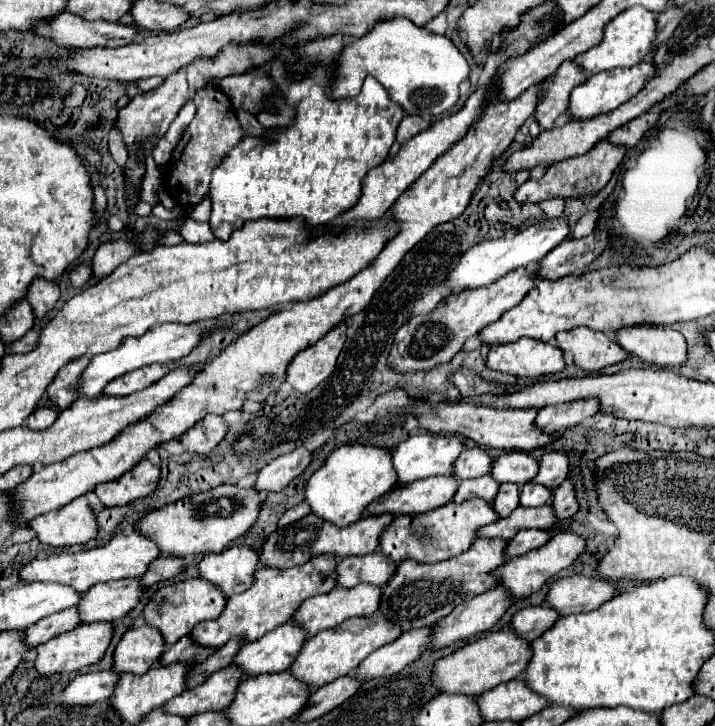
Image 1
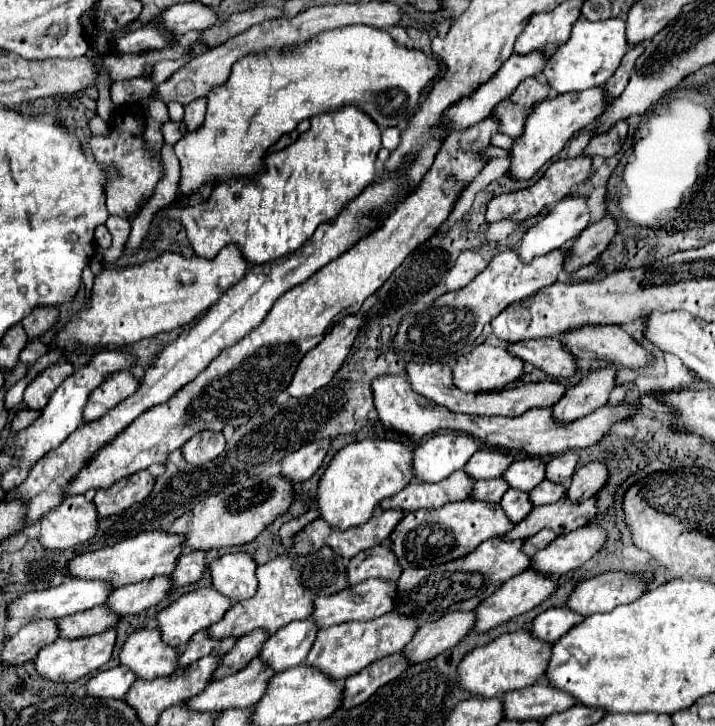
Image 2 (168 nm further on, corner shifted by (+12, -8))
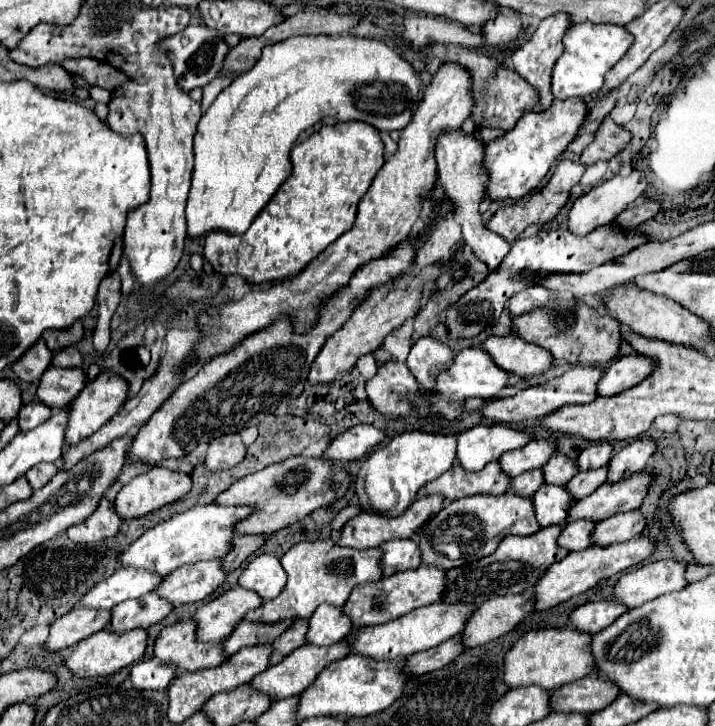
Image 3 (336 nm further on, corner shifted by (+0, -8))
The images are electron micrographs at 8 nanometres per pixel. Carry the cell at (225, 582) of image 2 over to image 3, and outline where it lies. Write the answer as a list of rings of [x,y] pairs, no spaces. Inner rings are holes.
[[[262,553],[254,557],[244,569],[238,579],[238,585],[258,593],[264,601],[274,599],[286,583],[284,569],[280,567],[280,561],[274,555]]]

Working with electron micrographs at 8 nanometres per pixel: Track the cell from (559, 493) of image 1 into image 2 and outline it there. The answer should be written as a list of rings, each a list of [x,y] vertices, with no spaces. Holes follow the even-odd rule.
[[[590,461],[588,465],[576,469],[566,497],[570,501],[584,501],[588,497],[594,497],[606,485],[606,481],[608,465],[604,461]]]

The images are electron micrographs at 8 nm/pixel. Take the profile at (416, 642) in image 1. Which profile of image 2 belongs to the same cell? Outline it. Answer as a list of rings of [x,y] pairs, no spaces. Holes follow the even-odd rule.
[[[452,611],[438,621],[424,623],[414,639],[404,647],[404,653],[412,663],[432,659],[446,649],[456,647],[474,627],[476,611]]]

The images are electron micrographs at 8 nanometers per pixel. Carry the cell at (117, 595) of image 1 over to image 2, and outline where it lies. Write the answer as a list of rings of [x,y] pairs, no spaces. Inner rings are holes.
[[[152,577],[144,579],[140,583],[124,585],[112,591],[108,597],[108,607],[118,615],[134,615],[144,609],[150,609],[158,605],[162,599],[166,599],[172,591],[172,577]]]

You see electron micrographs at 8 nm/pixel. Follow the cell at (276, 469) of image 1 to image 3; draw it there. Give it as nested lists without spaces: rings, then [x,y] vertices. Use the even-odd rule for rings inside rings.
[[[356,425],[346,429],[342,435],[332,439],[328,449],[322,453],[322,459],[332,463],[346,463],[368,453],[376,443],[384,439],[384,431],[374,425]]]

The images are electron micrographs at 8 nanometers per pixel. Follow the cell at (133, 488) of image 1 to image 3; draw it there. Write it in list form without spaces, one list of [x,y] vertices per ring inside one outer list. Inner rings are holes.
[[[152,467],[122,487],[114,501],[114,507],[122,519],[140,517],[184,497],[190,487],[192,481],[188,473]]]

